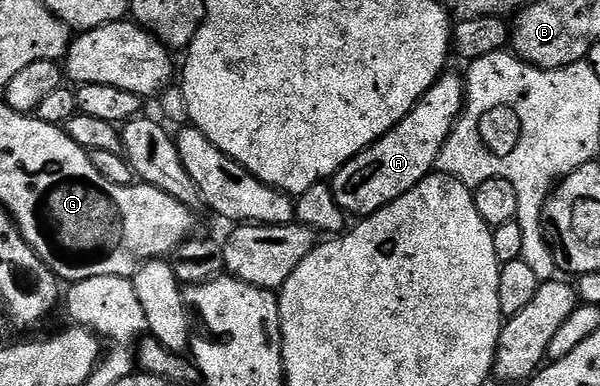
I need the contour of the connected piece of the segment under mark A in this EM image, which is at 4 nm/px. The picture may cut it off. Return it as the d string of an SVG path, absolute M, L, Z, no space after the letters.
M443 72L438 77L436 84L432 84L432 88L428 88L428 92L424 92L422 99L412 108L412 112L408 112L408 116L404 116L404 120L400 120L400 124L396 124L396 128L392 128L383 138L373 142L368 149L360 152L352 160L348 160L348 164L344 164L338 169L338 173L332 179L332 185L336 204L340 204L340 208L347 215L358 214L354 216L364 219L369 214L380 212L380 208L400 200L400 196L404 196L404 192L419 186L437 167L440 152L444 148L448 136L454 131L454 126L457 124L459 116L462 115L464 105L463 79L459 75L457 78L456 75L450 73Z

